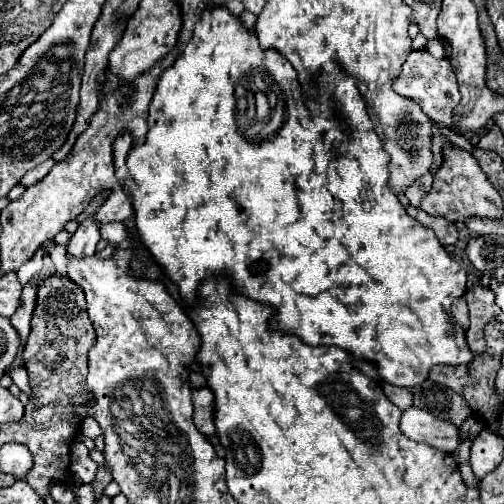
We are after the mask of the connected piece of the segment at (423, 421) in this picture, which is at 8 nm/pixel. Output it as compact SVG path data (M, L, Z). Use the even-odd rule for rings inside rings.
M409 406L401 414L399 428L407 438L425 442L449 454L459 444L459 430L455 426L449 426L449 422L441 422L439 418L433 418L433 414L415 406Z

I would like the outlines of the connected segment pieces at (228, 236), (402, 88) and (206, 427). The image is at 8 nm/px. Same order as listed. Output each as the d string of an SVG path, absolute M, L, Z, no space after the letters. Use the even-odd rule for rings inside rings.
M213 6L203 10L193 38L179 54L175 64L167 68L155 88L151 106L149 106L149 132L145 144L133 146L127 156L129 178L125 180L125 192L131 198L135 224L139 232L141 244L151 252L153 260L161 266L165 276L179 286L181 298L197 300L197 284L215 274L231 276L235 288L263 304L271 304L277 312L273 316L273 328L281 328L287 334L297 334L303 342L313 346L339 346L351 352L357 360L367 360L375 364L377 374L383 382L413 388L429 378L429 372L437 364L459 366L475 360L475 354L469 350L465 336L455 332L451 322L451 304L455 298L465 294L467 270L461 268L449 252L441 246L433 230L421 226L415 218L411 218L401 206L399 198L393 194L389 186L389 170L387 164L391 156L383 150L381 138L375 134L373 124L369 120L365 100L361 98L355 80L337 66L337 62L329 60L323 64L321 73L313 76L312 85L319 92L318 98L305 98L301 86L297 82L297 72L293 66L281 58L277 50L265 50L259 46L253 30L245 28L241 18L231 14L221 6ZM275 92L279 98L279 108L271 108L267 94Z
M413 50L413 52L409 54L409 60L405 60L401 74L395 78L393 90L395 90L397 94L401 94L403 98L415 100L415 102L421 106L421 110L423 110L437 126L443 126L443 128L447 128L447 130L453 130L455 134L461 134L461 136L465 136L467 140L473 138L473 132L459 132L459 130L455 130L455 124L453 124L453 110L455 110L455 106L461 102L461 94L459 94L459 90L457 90L455 72L453 72L451 62L449 62L447 58L435 58L435 56L431 56L427 50Z
M195 388L191 390L191 400L193 400L193 424L201 434L213 436L215 426L213 426L213 394L207 388Z

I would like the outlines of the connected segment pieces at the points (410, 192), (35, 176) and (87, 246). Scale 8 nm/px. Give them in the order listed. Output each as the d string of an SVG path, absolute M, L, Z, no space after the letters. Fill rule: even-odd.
M427 172L427 174L419 176L419 178L405 190L411 206L419 206L419 204L421 204L421 198L423 198L423 194L431 188L431 182L433 182L433 174Z
M49 158L49 160L45 160L43 164L39 164L37 168L33 168L31 172L27 172L27 174L21 178L21 182L19 182L19 184L21 184L21 186L25 186L25 188L27 188L27 186L31 186L31 184L37 184L37 182L39 182L39 180L41 180L49 170L51 170L51 166L53 166L53 164L55 164L55 162L53 162L51 158Z
M87 218L77 232L71 236L69 244L67 244L67 254L71 256L91 256L95 254L95 244L99 240L99 222L95 222L93 218Z

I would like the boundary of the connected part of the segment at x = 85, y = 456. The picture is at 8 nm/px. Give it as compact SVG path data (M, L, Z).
M73 440L71 442L71 450L69 450L69 458L71 458L71 472L75 472L85 484L95 480L97 474L97 464L89 458L89 450L81 440Z

